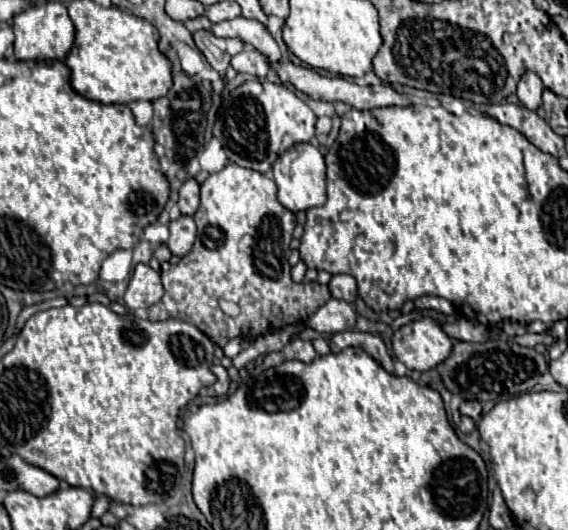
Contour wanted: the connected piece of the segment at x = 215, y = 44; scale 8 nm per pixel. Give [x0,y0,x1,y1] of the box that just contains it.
[193,32,245,81]

